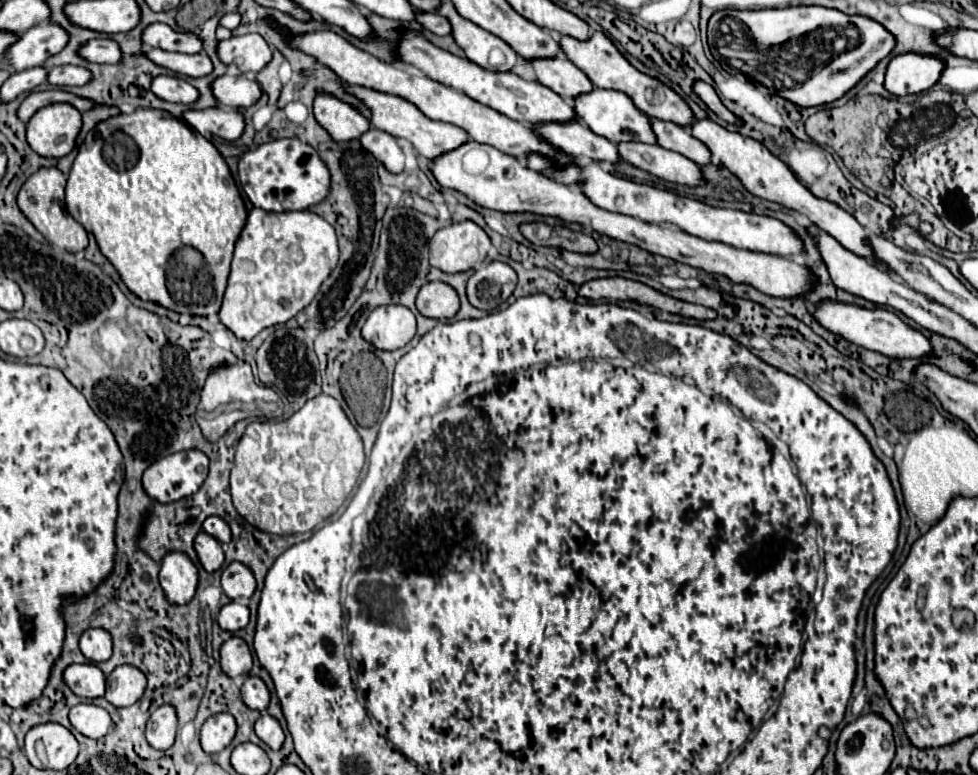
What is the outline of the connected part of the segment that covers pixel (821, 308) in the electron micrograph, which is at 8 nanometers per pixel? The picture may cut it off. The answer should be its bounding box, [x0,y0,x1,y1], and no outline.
[813,299,931,357]

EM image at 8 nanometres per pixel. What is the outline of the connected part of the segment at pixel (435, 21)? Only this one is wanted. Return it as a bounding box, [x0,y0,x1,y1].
[417,11,451,35]

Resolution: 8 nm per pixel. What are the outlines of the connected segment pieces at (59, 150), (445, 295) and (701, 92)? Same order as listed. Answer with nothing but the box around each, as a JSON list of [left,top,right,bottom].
[[27,103,81,157],[417,281,459,319],[693,81,739,123]]

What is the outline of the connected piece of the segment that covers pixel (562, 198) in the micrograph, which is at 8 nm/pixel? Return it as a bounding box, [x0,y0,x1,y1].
[431,141,815,297]

